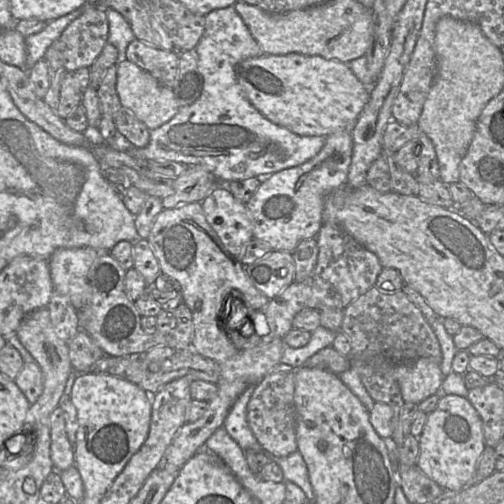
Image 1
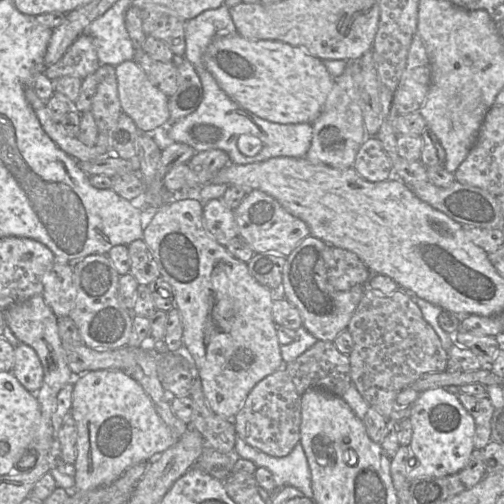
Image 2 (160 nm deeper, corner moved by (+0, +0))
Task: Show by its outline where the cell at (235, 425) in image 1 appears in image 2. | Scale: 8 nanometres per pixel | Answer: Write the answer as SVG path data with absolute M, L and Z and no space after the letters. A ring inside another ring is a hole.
M236 435L234 454L239 458L250 460L256 467L268 469L276 488L292 486L301 491L304 497L313 500L311 473L300 442L287 456L273 457L246 444Z

